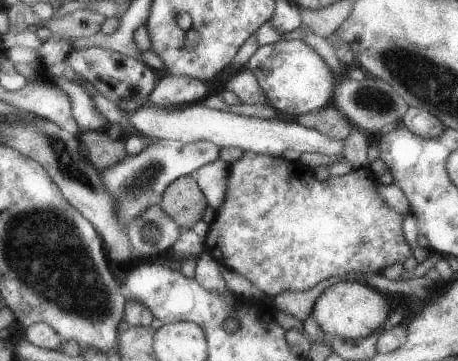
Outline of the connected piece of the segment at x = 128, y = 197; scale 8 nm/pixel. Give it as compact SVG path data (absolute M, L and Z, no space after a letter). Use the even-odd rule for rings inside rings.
M153 139L146 141L146 147L138 154L126 154L116 164L99 171L99 175L104 190L112 197L118 222L126 228L140 213L158 202L164 189L173 180L179 176L192 174L197 168L218 158L219 148L208 141L183 143L168 139Z

